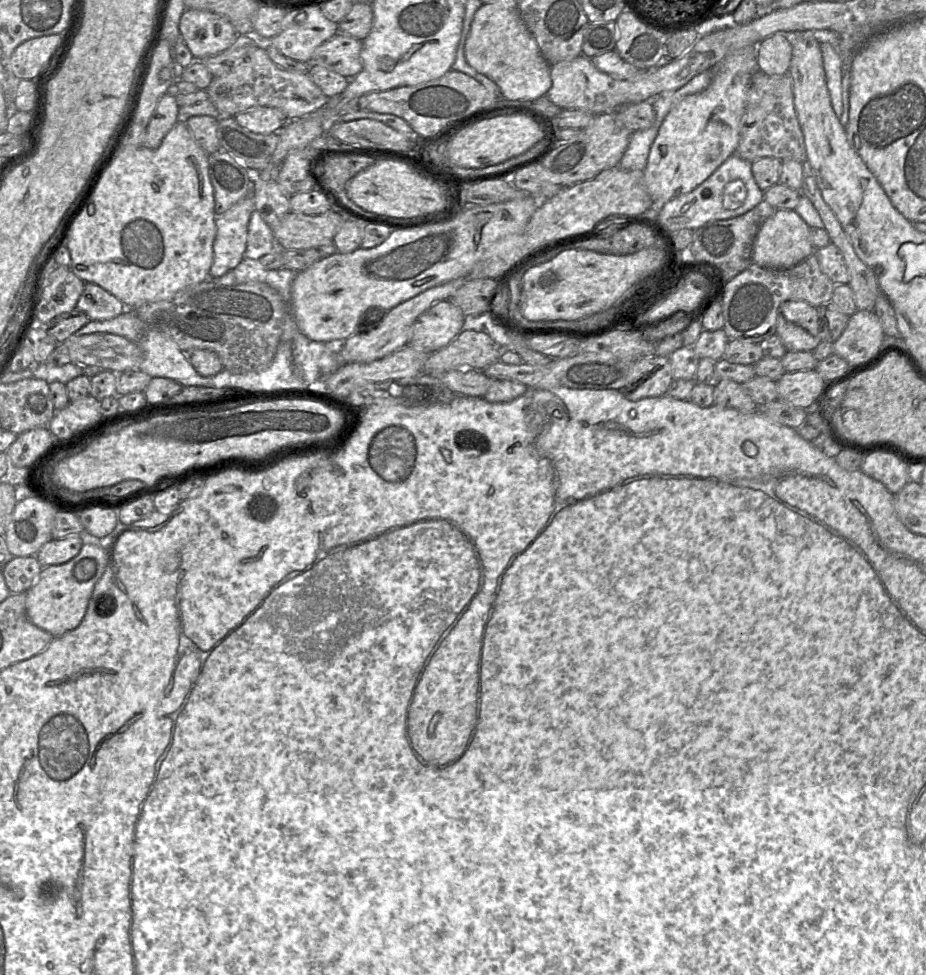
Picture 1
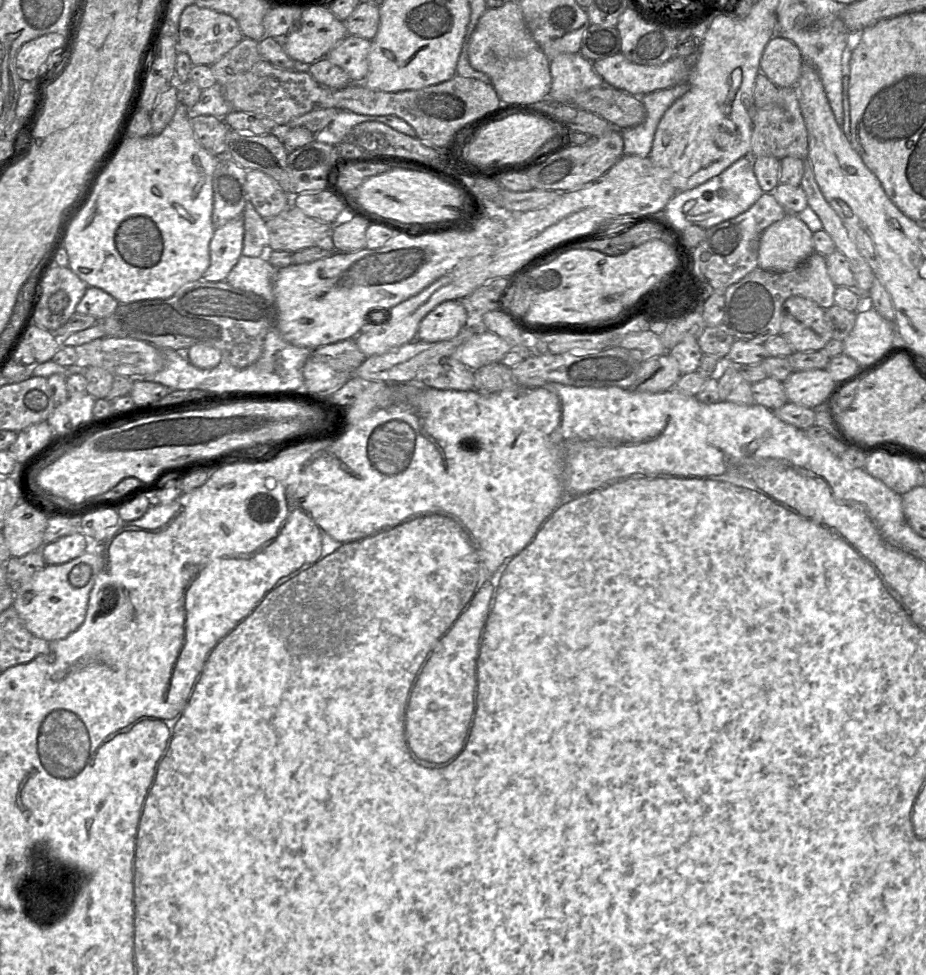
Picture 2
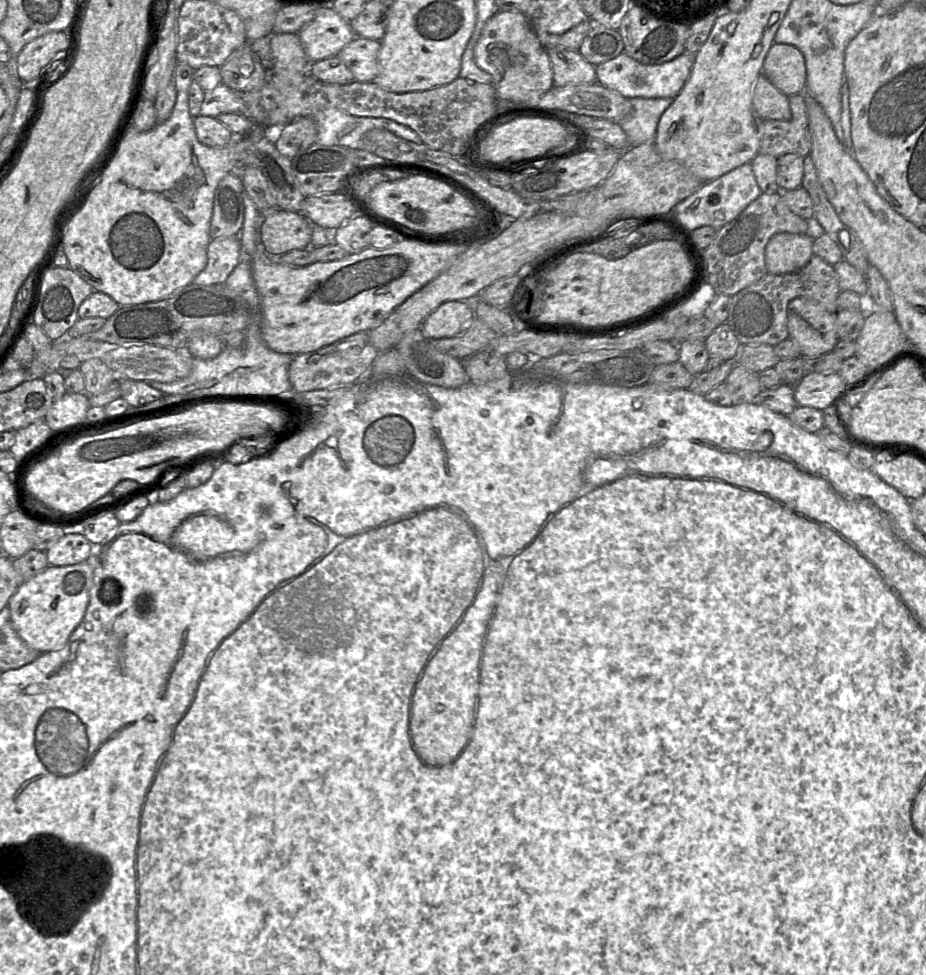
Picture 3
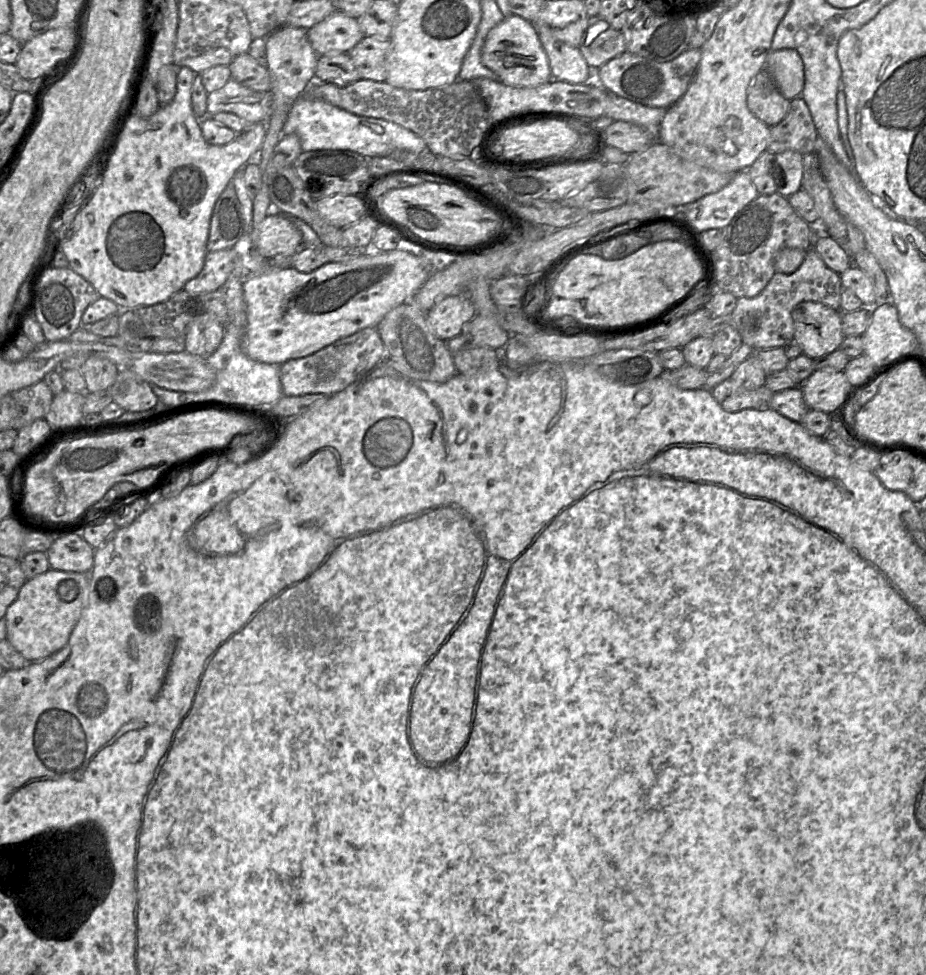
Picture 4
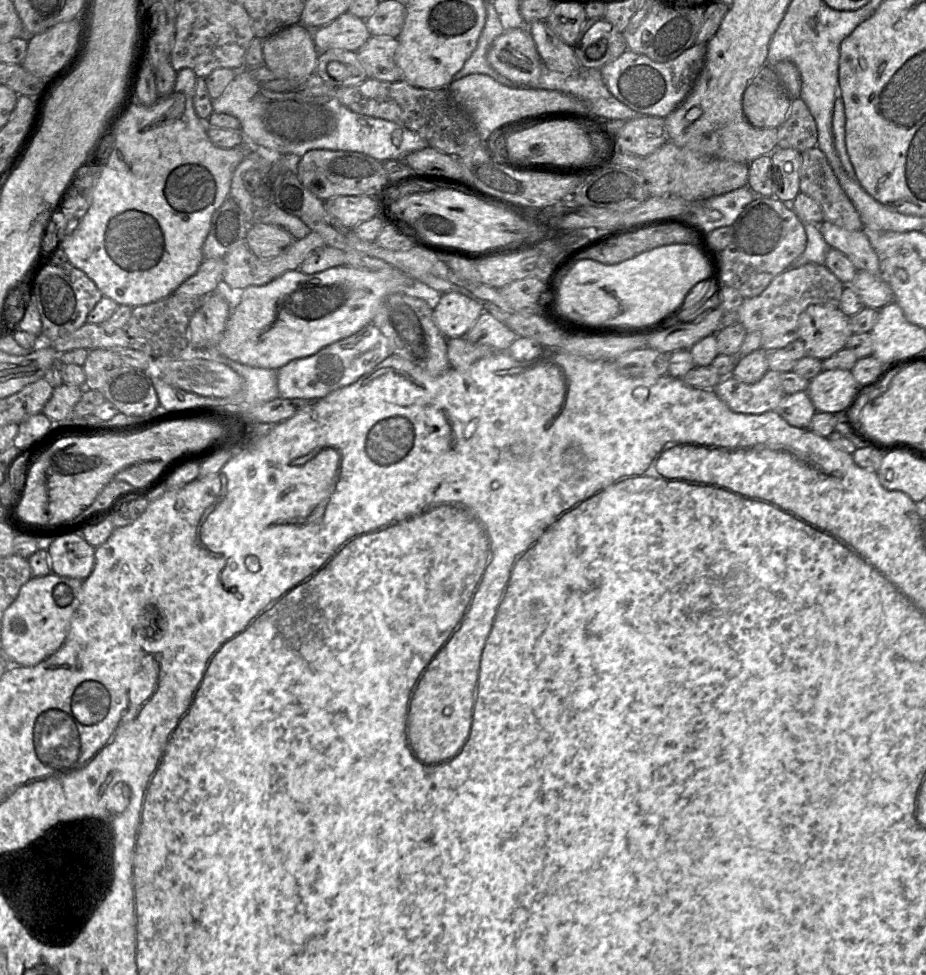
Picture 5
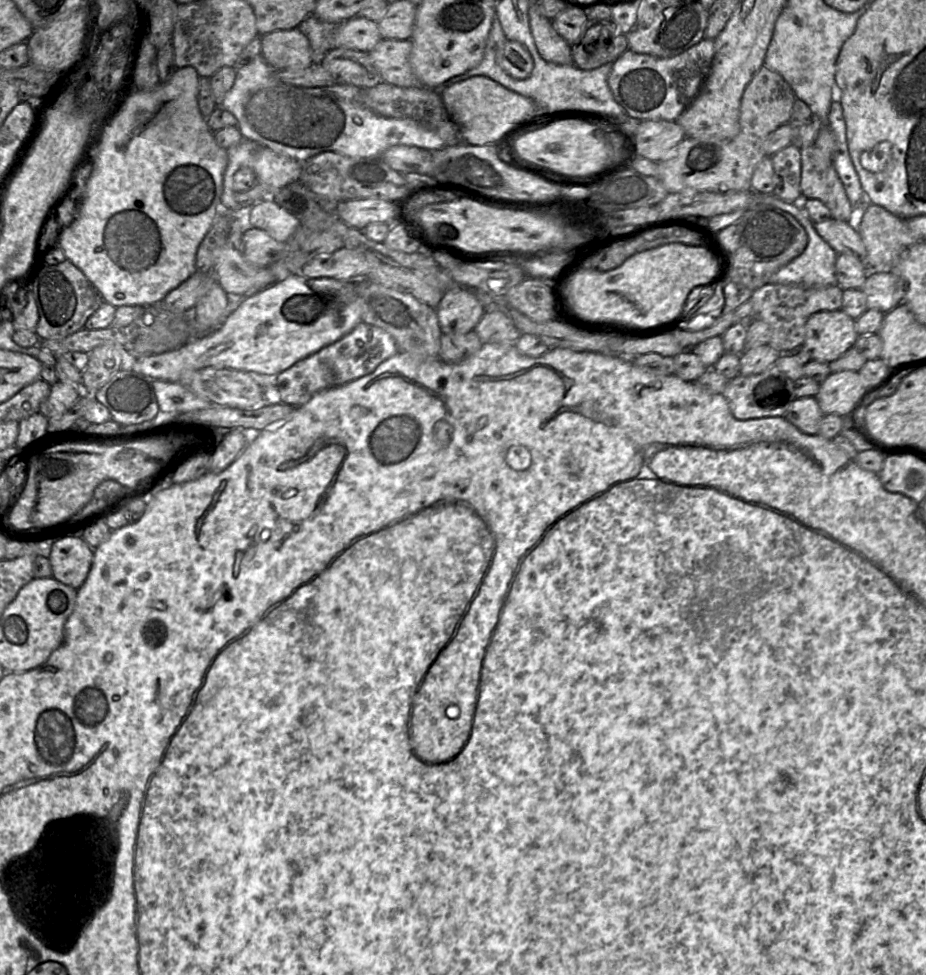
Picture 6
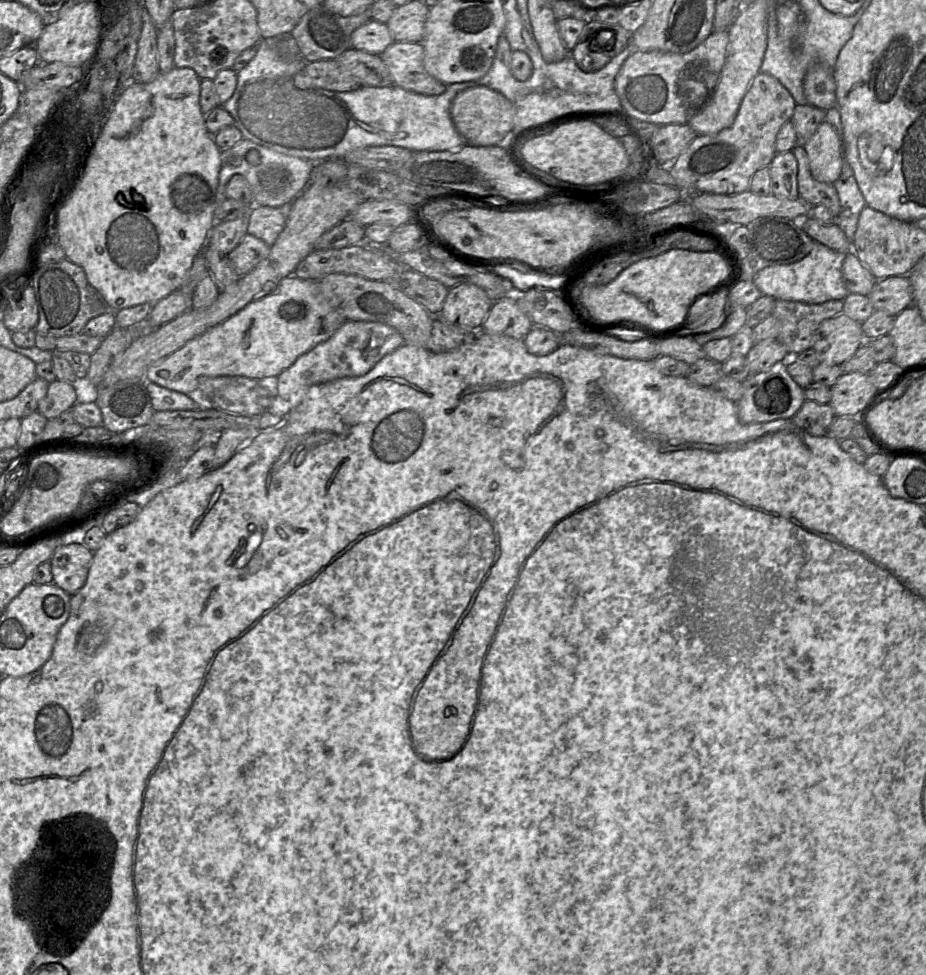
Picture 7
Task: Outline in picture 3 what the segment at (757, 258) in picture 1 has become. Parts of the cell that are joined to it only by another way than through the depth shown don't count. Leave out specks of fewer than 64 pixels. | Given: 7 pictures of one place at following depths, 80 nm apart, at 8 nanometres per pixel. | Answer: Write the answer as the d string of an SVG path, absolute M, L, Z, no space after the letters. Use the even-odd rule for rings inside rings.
M789 232L772 236L765 247L767 273L787 274L803 268L814 254L813 240L807 234Z

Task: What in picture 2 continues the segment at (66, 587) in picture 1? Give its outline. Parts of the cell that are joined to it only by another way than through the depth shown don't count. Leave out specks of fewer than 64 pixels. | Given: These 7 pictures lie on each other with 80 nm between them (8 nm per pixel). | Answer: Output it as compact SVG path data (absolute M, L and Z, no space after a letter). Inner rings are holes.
M89 552L66 563L46 564L15 593L12 606L25 627L35 636L47 642L64 639L84 621L90 591L101 567L101 555Z

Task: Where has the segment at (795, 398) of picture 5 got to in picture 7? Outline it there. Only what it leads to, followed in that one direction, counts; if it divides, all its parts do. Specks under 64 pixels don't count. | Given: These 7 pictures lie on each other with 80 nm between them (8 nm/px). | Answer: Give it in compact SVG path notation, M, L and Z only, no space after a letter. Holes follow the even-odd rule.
M806 400L791 420L811 436L825 436L835 417L829 404Z

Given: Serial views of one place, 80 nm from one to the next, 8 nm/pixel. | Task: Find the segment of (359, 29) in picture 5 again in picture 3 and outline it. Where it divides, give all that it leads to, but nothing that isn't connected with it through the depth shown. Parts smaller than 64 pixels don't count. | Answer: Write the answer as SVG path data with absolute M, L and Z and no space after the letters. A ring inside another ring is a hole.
M328 6L317 8L313 20L298 36L311 62L336 56L356 37L350 23Z

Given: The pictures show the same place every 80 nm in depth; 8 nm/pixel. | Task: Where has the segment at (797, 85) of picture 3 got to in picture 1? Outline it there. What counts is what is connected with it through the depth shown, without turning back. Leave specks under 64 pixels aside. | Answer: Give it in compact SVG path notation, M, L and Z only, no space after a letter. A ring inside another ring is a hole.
M775 33L758 44L758 70L767 75L781 75L789 72L792 45L785 34L787 33Z

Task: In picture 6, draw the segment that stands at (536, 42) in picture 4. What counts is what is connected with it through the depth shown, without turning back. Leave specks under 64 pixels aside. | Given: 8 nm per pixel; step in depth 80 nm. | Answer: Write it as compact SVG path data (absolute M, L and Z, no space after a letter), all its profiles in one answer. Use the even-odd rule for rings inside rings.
M507 40L496 53L497 64L512 78L526 79L533 70L533 59L524 45Z

